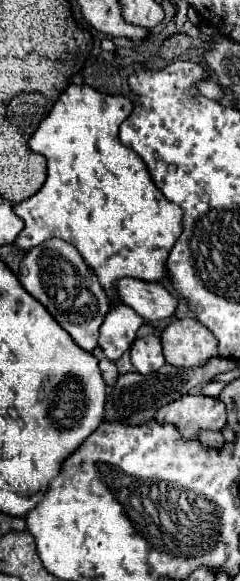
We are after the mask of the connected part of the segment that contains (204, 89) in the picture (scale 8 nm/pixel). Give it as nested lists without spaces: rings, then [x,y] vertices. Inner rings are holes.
[[[213,80],[199,82],[197,88],[199,88],[199,92],[201,92],[205,98],[211,98],[211,100],[221,100],[221,98],[223,98],[223,90],[221,90],[221,86],[219,86],[217,82],[213,82]]]

